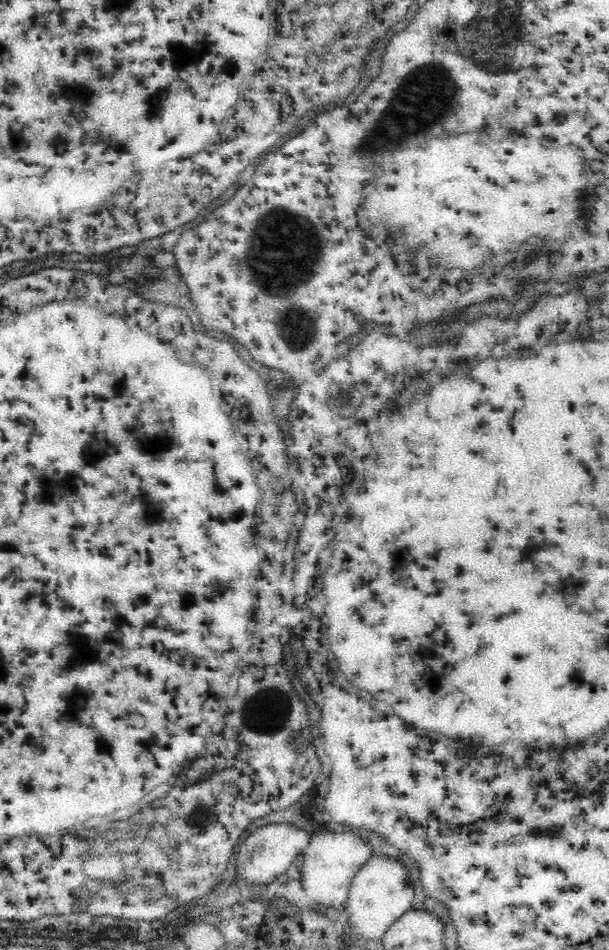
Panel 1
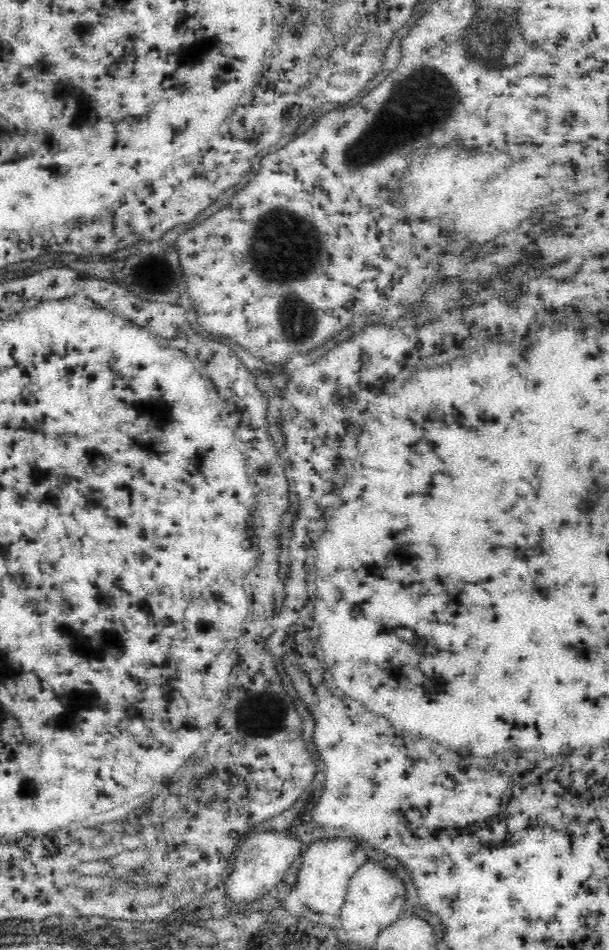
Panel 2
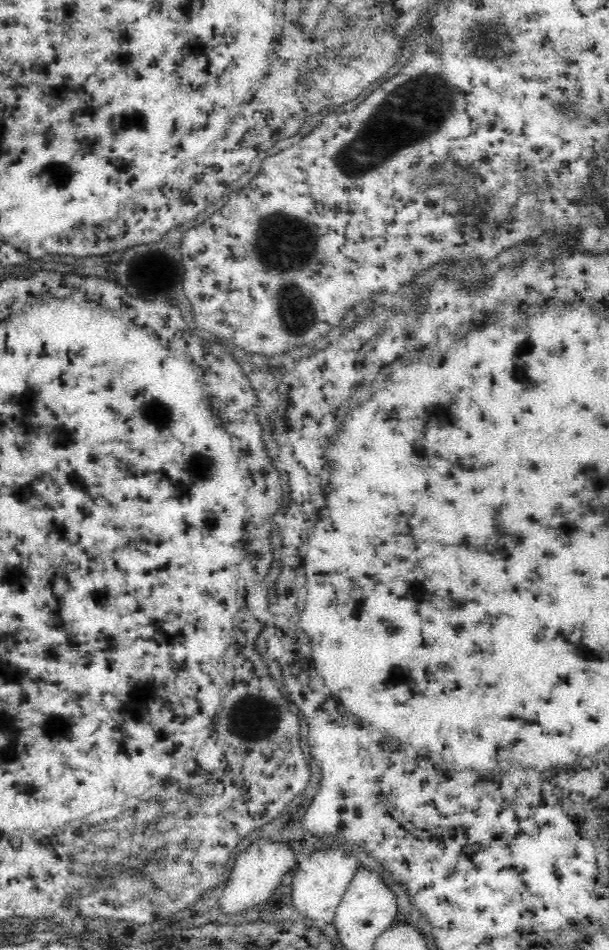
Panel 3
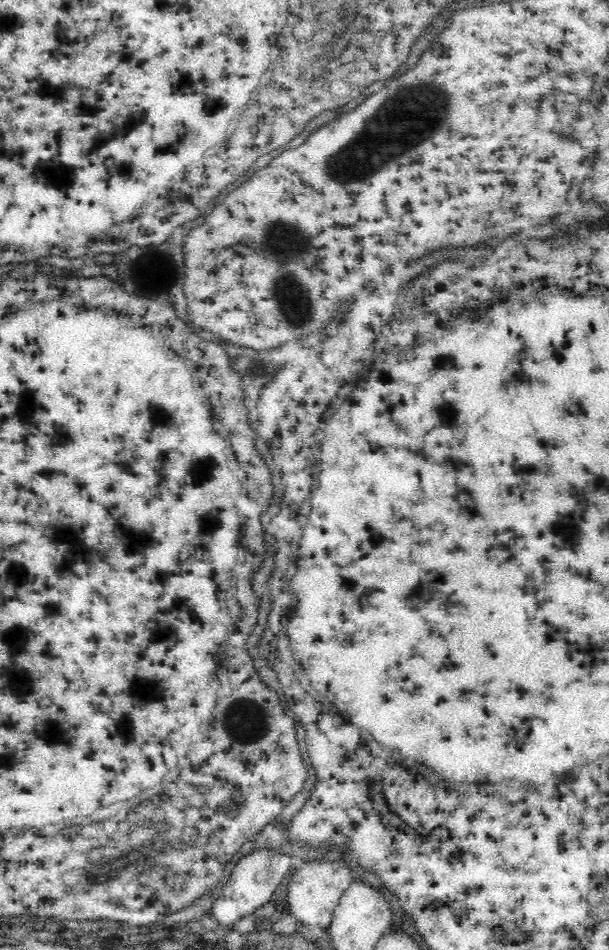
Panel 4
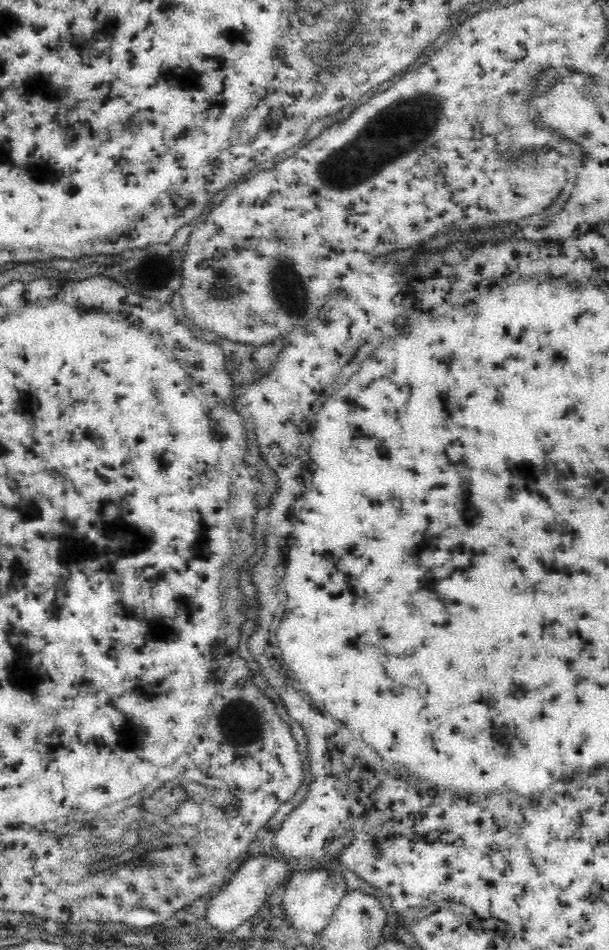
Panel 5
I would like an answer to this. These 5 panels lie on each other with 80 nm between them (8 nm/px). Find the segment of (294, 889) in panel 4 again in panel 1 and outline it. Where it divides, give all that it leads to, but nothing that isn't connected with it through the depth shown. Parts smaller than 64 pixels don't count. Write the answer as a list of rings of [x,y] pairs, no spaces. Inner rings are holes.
[[[328,830],[326,834],[312,834],[308,846],[303,852],[302,878],[300,884],[303,892],[318,906],[344,906],[356,872],[365,862],[370,860],[372,849],[366,845],[363,835],[356,836],[353,831],[334,832]]]

